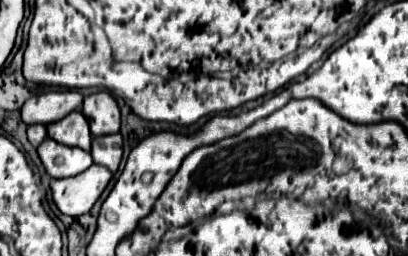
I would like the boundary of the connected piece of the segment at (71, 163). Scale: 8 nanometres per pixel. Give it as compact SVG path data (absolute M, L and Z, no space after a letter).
M46 138L38 146L38 154L40 154L40 160L50 178L76 176L92 166L90 152L86 152L82 148L70 148L70 146L58 144L50 138Z

